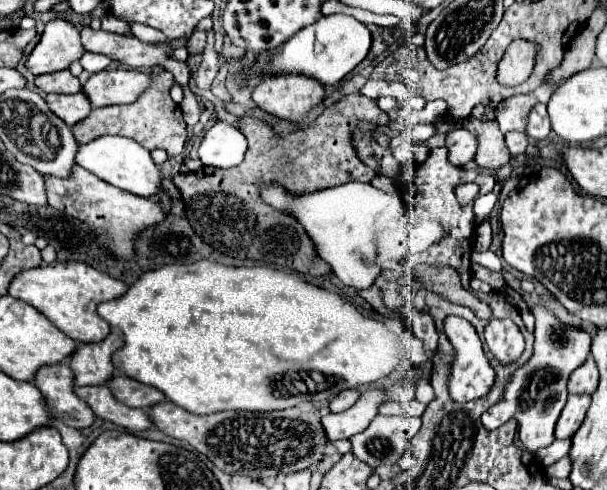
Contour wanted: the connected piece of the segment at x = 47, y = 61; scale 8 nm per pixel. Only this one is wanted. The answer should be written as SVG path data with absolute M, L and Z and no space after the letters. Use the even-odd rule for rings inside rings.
M54 18L46 24L40 42L26 60L26 66L36 76L60 72L66 70L74 60L80 60L84 52L80 30L64 18Z

